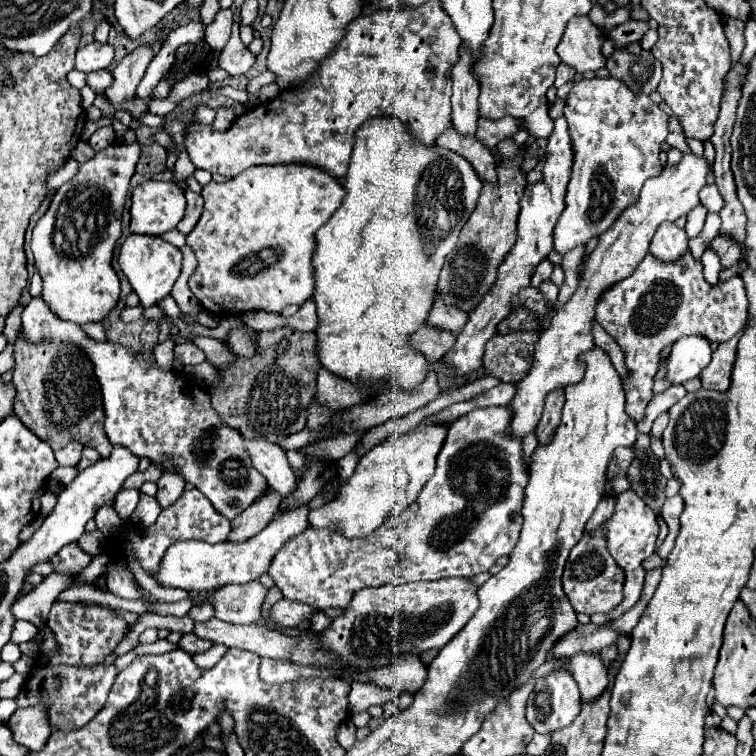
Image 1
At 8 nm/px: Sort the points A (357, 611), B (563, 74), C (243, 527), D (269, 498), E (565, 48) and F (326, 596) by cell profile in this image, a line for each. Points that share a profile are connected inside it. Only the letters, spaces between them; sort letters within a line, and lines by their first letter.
A
B
C D
E
F

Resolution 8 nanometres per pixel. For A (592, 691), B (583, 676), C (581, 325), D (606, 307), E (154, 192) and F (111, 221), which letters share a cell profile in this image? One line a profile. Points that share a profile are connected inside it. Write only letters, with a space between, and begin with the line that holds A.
A B
C
D
E
F

